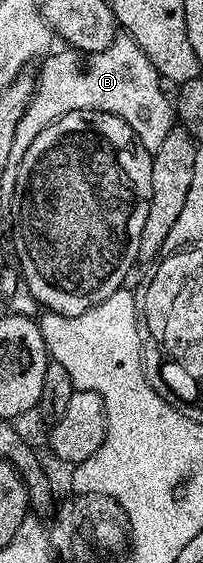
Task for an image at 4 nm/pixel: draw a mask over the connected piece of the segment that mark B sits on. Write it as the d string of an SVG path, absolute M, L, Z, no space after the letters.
M129 36L115 37L114 41L106 50L98 53L91 53L86 59L86 67L82 67L82 62L77 53L70 48L62 48L59 54L51 53L49 57L41 63L42 71L36 74L36 84L42 90L62 90L62 110L72 112L73 110L99 110L108 112L112 116L120 116L132 128L132 132L138 138L138 143L145 150L155 151L164 144L164 136L172 129L176 122L176 110L166 99L166 94L162 91L163 79L158 73L158 69L148 60L148 56Z

